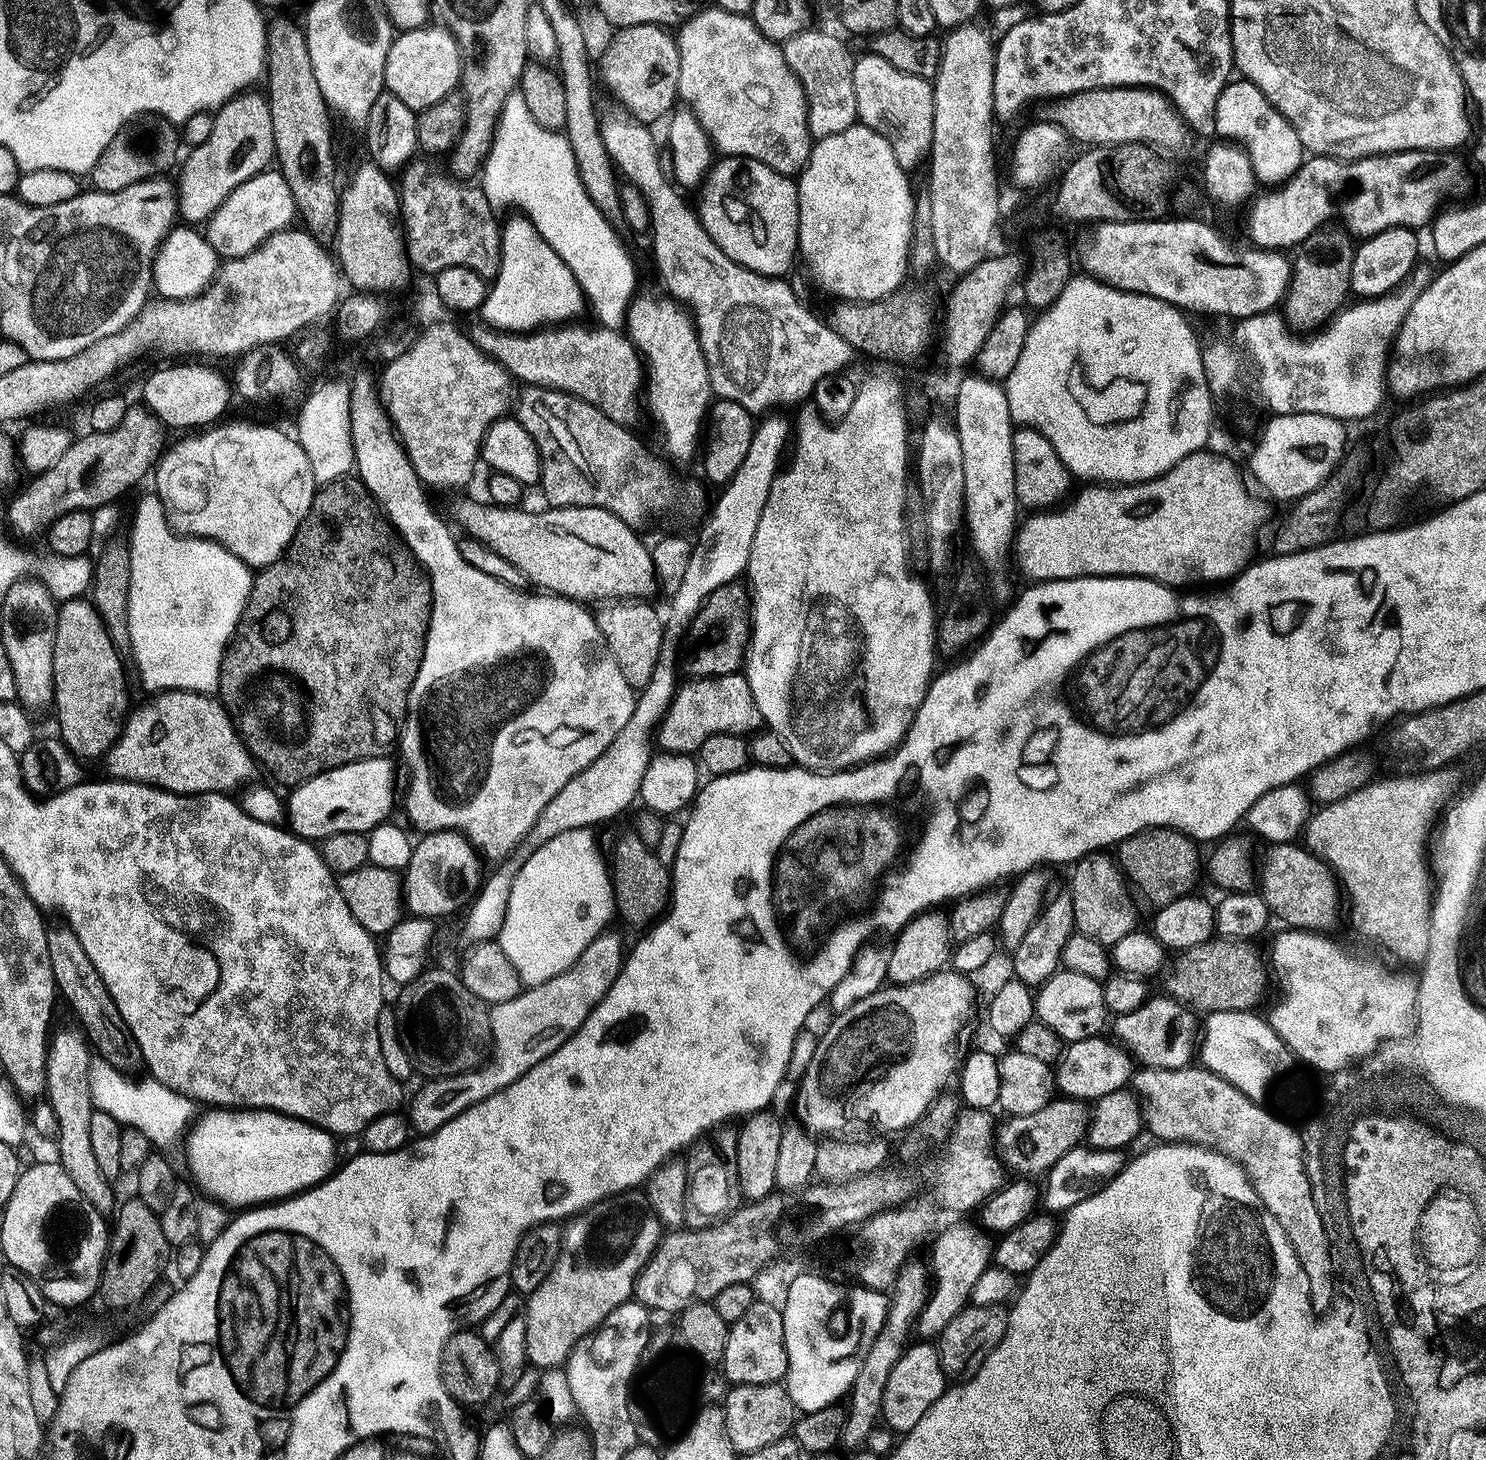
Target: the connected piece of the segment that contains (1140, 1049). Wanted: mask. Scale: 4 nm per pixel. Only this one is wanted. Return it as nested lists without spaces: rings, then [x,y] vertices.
[[[1160,994],[1160,997],[1158,997],[1157,1000],[1156,997],[1149,999],[1148,1003],[1143,1004],[1143,1006],[1138,1010],[1134,1010],[1125,1016],[1116,1016],[1114,1020],[1114,1028],[1116,1024],[1116,1032],[1120,1035],[1120,1037],[1118,1037],[1119,1043],[1123,1045],[1123,1047],[1127,1048],[1128,1051],[1132,1053],[1133,1057],[1139,1061],[1139,1063],[1141,1060],[1141,1065],[1143,1065],[1144,1068],[1157,1068],[1158,1070],[1182,1070],[1183,1068],[1193,1067],[1195,1060],[1192,1059],[1197,1059],[1198,1056],[1198,1045],[1202,1040],[1202,1024],[1201,1021],[1198,1022],[1196,1019],[1198,1019],[1197,1013],[1193,1011],[1193,1009],[1189,1008],[1187,1004],[1182,1004],[1179,1000],[1174,1000],[1167,994]]]

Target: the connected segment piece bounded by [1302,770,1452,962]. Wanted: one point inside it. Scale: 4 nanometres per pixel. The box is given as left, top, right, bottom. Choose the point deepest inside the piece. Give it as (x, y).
(1373, 840)

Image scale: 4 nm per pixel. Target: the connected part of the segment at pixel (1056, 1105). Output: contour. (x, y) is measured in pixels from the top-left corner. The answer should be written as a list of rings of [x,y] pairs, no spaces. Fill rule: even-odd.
[[[1056,1098],[1042,1110],[1038,1110],[1038,1114],[1014,1116],[1005,1119],[1005,1121],[1005,1124],[1001,1123],[999,1125],[996,1133],[998,1155],[1005,1169],[1009,1173],[1017,1172],[1016,1176],[1020,1178],[1044,1178],[1047,1177],[1049,1170],[1054,1165],[1062,1162],[1062,1158],[1066,1158],[1066,1154],[1070,1154],[1070,1150],[1081,1147],[1081,1144],[1085,1141],[1090,1123],[1090,1108],[1087,1103],[1078,1100]]]

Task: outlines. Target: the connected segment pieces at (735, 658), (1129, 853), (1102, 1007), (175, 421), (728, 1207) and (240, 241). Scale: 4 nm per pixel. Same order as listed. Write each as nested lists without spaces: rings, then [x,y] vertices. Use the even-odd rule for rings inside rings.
[[[735,582],[722,586],[721,589],[710,594],[701,608],[701,612],[694,618],[688,636],[682,647],[682,668],[689,672],[689,677],[697,680],[718,678],[720,675],[734,675],[745,667],[748,659],[748,648],[752,645],[752,594],[749,585]]]
[[[1151,828],[1119,845],[1118,863],[1131,887],[1141,892],[1157,909],[1175,900],[1193,895],[1196,883],[1202,878],[1201,845],[1173,828]],[[1137,888],[1137,889],[1136,889]]]
[[[1067,970],[1058,971],[1040,985],[1035,997],[1036,1020],[1052,1028],[1065,1045],[1092,1040],[1105,1031],[1103,1028],[1107,1024],[1109,1027],[1110,1009],[1106,1002],[1104,984],[1092,977]]]
[[[188,362],[173,363],[173,364],[176,364],[173,366],[173,368],[164,368],[161,370],[161,372],[156,372],[153,374],[152,377],[149,378],[148,381],[145,382],[145,384],[144,384],[144,400],[142,400],[143,407],[146,407],[149,410],[151,410],[156,415],[156,417],[158,417],[158,419],[160,419],[160,421],[164,424],[165,428],[167,428],[169,430],[175,430],[175,428],[192,428],[192,429],[188,429],[188,430],[207,430],[213,426],[219,425],[221,423],[221,421],[223,421],[225,419],[225,417],[227,417],[224,415],[227,414],[228,407],[230,407],[232,404],[232,392],[233,392],[233,396],[234,396],[233,385],[232,385],[232,388],[230,385],[228,385],[228,380],[226,377],[223,376],[222,373],[215,372],[215,370],[212,368],[207,368],[207,366],[204,365],[207,363],[202,362],[202,363],[200,363],[200,364],[202,364],[200,366],[196,366],[194,364],[184,364],[184,363],[188,363]]]
[[[719,1129],[712,1137],[697,1143],[693,1152],[688,1154],[689,1158],[686,1158],[688,1204],[685,1223],[693,1231],[711,1228],[731,1219],[743,1205],[744,1197],[737,1166],[739,1138],[735,1129]]]
[[[279,170],[263,172],[258,178],[238,186],[230,198],[206,225],[207,242],[220,255],[221,261],[241,260],[258,250],[271,236],[287,232],[298,220],[298,211],[290,186]]]

